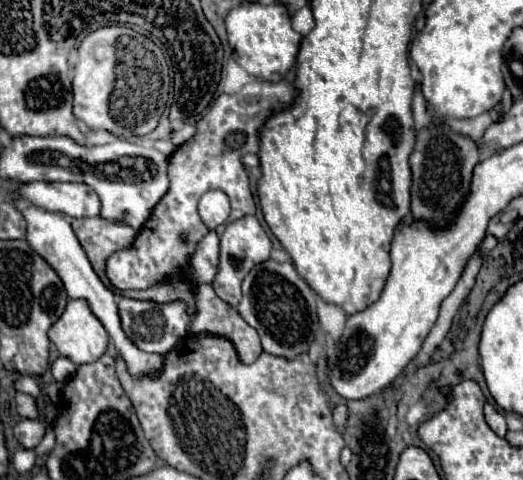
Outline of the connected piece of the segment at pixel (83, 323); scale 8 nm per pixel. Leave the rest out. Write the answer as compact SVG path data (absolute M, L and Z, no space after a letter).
M68 300L62 316L48 330L48 338L58 348L58 352L70 358L74 364L88 364L92 360L98 360L108 346L108 332L100 324L100 320L92 314L86 300Z

